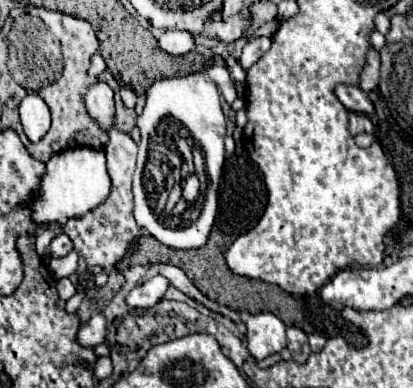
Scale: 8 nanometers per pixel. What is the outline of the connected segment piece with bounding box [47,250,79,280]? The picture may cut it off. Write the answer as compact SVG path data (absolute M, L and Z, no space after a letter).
M71 250L71 252L69 252L67 256L63 256L63 258L49 258L47 264L51 264L51 274L59 280L59 278L65 278L65 276L69 276L69 274L75 272L77 260L79 260L77 252Z

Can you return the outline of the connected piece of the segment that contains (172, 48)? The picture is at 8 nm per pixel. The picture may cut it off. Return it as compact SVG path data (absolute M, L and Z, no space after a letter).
M165 30L165 34L159 38L159 46L173 56L187 54L195 50L195 36L187 30Z

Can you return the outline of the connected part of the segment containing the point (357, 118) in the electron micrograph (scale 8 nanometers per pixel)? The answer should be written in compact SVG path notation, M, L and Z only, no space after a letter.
M351 114L351 122L349 122L349 132L353 136L361 134L361 132L367 132L367 134L373 134L375 132L375 126L373 122L367 118L367 116L361 116L361 114Z

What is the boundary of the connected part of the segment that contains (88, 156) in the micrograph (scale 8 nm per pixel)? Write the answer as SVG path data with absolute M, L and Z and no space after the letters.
M69 148L65 152L57 152L47 162L47 174L41 178L41 192L37 200L33 200L33 220L37 224L51 224L83 216L85 212L97 208L97 204L105 202L105 196L109 196L111 180L105 166L105 152L95 148Z

